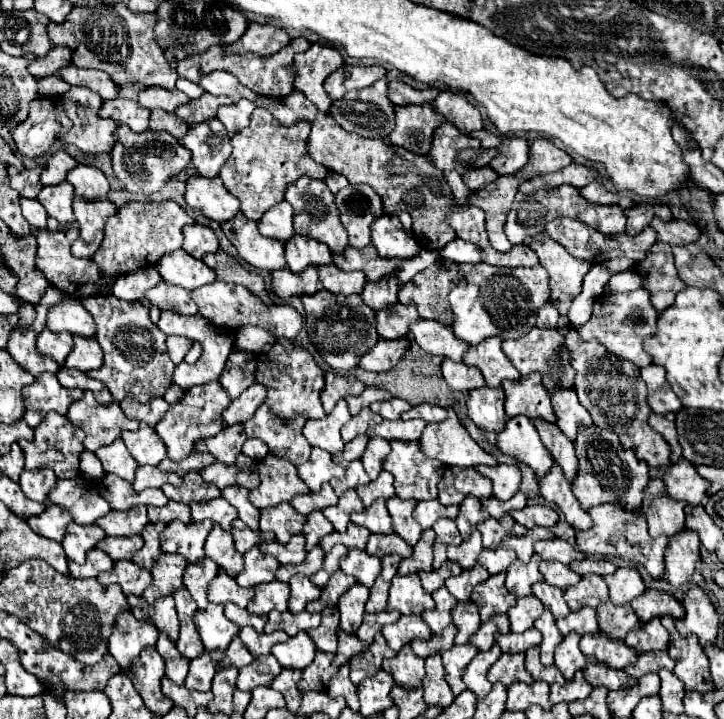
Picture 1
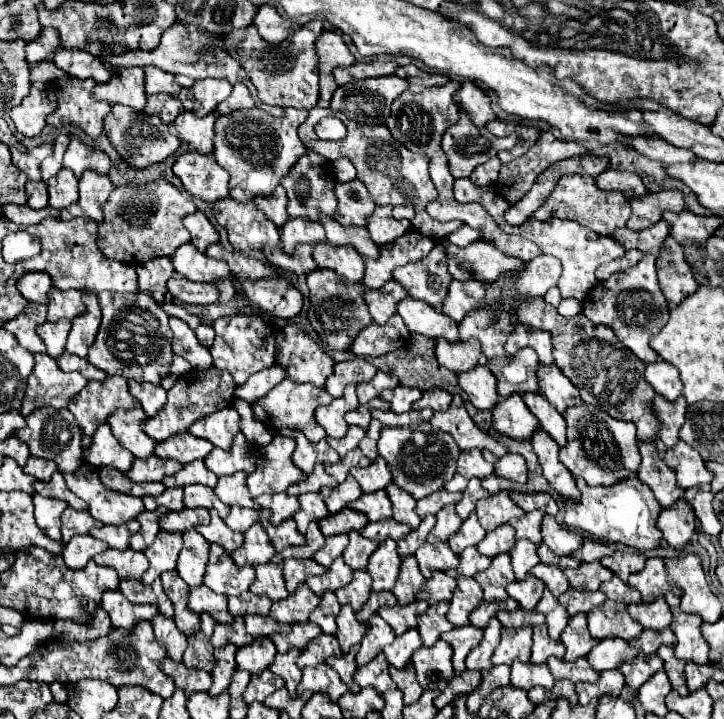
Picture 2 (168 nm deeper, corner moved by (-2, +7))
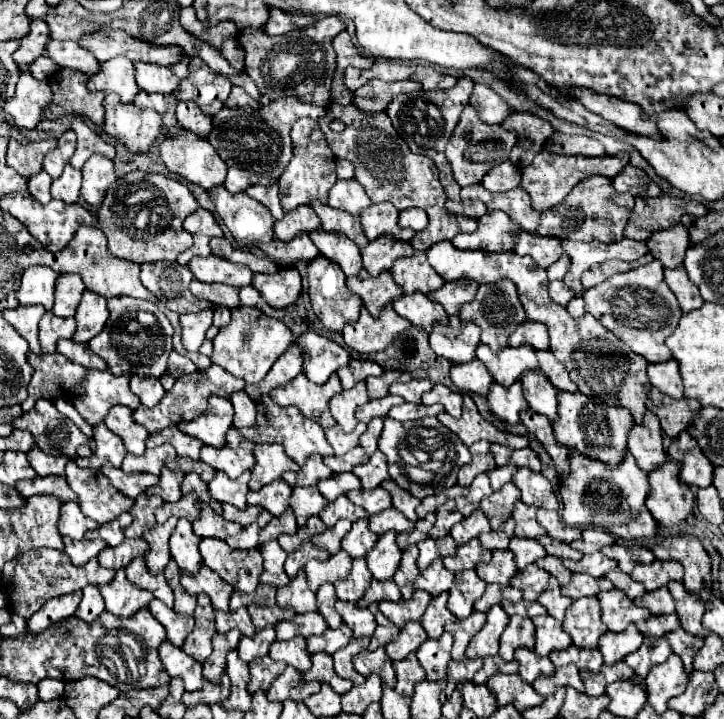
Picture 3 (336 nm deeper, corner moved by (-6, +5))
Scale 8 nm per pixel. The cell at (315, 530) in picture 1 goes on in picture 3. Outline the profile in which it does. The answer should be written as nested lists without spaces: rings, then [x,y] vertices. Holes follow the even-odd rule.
[[[307,486],[307,488],[293,488],[289,504],[297,516],[297,524],[303,526],[309,516],[319,514],[323,506],[327,506],[327,500],[315,486]]]

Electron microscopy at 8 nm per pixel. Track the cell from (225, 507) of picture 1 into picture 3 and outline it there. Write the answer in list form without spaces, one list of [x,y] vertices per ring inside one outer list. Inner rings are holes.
[[[189,472],[189,474],[183,476],[181,490],[183,490],[183,494],[189,494],[189,492],[197,494],[197,498],[199,498],[201,502],[209,504],[217,514],[221,514],[221,504],[215,502],[215,500],[211,498],[211,494],[207,494],[207,484],[205,484],[205,482],[195,474],[195,472]]]

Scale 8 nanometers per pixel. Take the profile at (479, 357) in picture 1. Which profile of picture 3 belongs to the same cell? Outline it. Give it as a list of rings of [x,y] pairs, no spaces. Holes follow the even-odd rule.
[[[501,278],[495,284],[481,284],[477,288],[475,298],[461,306],[459,316],[461,316],[461,322],[475,322],[481,328],[481,342],[487,344],[495,352],[507,348],[507,338],[509,338],[511,330],[515,330],[515,326],[519,326],[519,322],[523,322],[527,318],[525,310],[521,306],[517,288],[509,278]]]

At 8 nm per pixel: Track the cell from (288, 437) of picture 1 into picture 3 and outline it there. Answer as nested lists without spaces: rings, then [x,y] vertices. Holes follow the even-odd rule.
[[[301,372],[295,380],[273,388],[269,394],[279,406],[297,406],[301,414],[307,414],[307,418],[315,418],[315,422],[319,422],[323,428],[331,428],[337,422],[329,412],[329,400],[341,390],[343,388],[337,374],[331,374],[323,386],[317,386]]]

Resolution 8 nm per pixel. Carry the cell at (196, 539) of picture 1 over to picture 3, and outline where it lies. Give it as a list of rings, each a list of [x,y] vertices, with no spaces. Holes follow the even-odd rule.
[[[183,494],[179,498],[179,502],[173,504],[163,504],[161,508],[155,510],[155,518],[157,522],[165,522],[167,518],[175,516],[175,518],[187,518],[189,522],[193,522],[195,518],[199,518],[199,506],[197,506],[197,496],[195,494]]]

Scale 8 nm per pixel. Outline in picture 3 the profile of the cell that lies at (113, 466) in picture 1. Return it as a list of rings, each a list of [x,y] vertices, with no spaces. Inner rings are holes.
[[[103,422],[93,428],[93,440],[97,444],[95,454],[91,458],[79,458],[77,466],[99,470],[105,462],[111,462],[115,468],[119,468],[127,454],[123,440],[119,436],[115,436],[111,430],[107,430],[107,426],[103,426]]]

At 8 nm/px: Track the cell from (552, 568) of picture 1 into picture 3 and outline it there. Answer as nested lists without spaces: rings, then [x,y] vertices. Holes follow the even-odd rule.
[[[541,536],[539,538],[539,542],[545,546],[545,550],[547,550],[547,554],[551,554],[551,556],[557,556],[557,558],[561,558],[561,560],[579,560],[583,554],[579,552],[579,550],[573,550],[567,542],[561,542],[561,540],[555,540],[555,538],[551,538],[551,536]]]

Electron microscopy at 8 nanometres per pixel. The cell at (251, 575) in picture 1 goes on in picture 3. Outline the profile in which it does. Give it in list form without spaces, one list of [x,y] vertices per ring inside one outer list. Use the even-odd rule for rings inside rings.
[[[261,510],[259,518],[257,518],[253,524],[245,526],[239,534],[225,538],[225,542],[227,542],[231,548],[235,548],[235,550],[249,550],[249,548],[257,548],[257,546],[259,546],[259,530],[261,530],[269,520],[271,520],[271,516],[273,516],[271,512]]]

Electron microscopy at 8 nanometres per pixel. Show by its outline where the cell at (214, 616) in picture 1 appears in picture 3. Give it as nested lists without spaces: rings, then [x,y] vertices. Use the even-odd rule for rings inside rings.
[[[201,564],[201,570],[197,574],[183,574],[181,576],[181,584],[189,594],[201,594],[205,592],[213,606],[219,610],[229,610],[229,596],[233,592],[231,584],[223,582],[223,578],[219,578],[219,574],[215,574],[211,568],[207,568],[205,564]]]

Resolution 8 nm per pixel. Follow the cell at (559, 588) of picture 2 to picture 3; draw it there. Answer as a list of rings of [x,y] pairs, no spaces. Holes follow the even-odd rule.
[[[545,556],[545,558],[541,558],[541,560],[537,562],[537,566],[543,568],[543,570],[547,570],[549,574],[553,574],[553,576],[559,580],[561,586],[565,586],[565,584],[571,580],[571,572],[569,572],[569,570],[561,564],[561,560],[555,558],[555,556]]]

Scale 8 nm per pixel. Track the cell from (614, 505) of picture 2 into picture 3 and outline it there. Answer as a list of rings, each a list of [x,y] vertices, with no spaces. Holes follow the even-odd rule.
[[[571,450],[571,468],[567,476],[559,478],[559,496],[563,500],[563,520],[567,526],[585,530],[601,528],[619,538],[651,538],[657,530],[655,518],[645,506],[649,492],[647,474],[637,466],[631,452],[625,454],[617,468],[607,468],[603,462]]]

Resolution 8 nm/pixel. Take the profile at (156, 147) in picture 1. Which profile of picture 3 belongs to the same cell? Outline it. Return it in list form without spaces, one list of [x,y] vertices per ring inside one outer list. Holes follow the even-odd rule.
[[[117,94],[105,96],[105,122],[103,130],[123,142],[131,152],[147,152],[163,130],[161,116],[149,108],[119,102]]]

